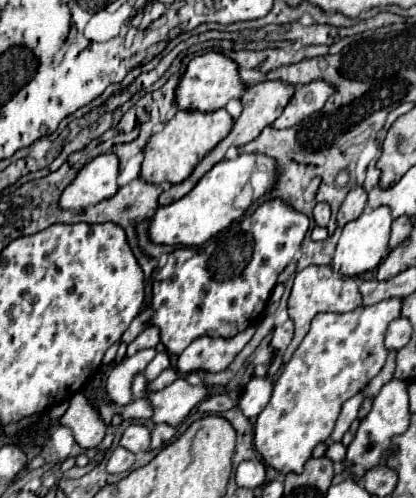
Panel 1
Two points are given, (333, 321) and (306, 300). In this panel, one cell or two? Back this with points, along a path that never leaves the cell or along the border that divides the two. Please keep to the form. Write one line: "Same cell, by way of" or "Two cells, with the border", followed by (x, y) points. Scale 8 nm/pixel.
Two cells, with the border (284, 364), (290, 361), (292, 354), (294, 354), (296, 348), (298, 348), (306, 334), (310, 331), (312, 320), (319, 313), (349, 312), (362, 305)

